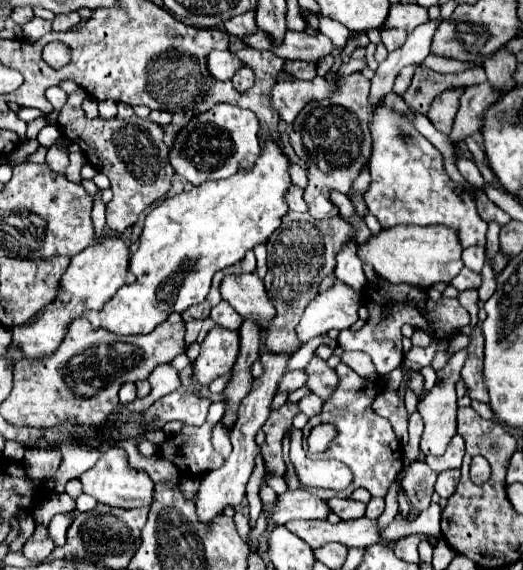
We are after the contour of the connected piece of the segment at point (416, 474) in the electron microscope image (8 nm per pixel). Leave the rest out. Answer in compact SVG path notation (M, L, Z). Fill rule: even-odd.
M413 462L411 474L405 474L401 486L411 502L411 506L421 512L431 504L433 486L437 480L437 472L433 472L425 462Z

